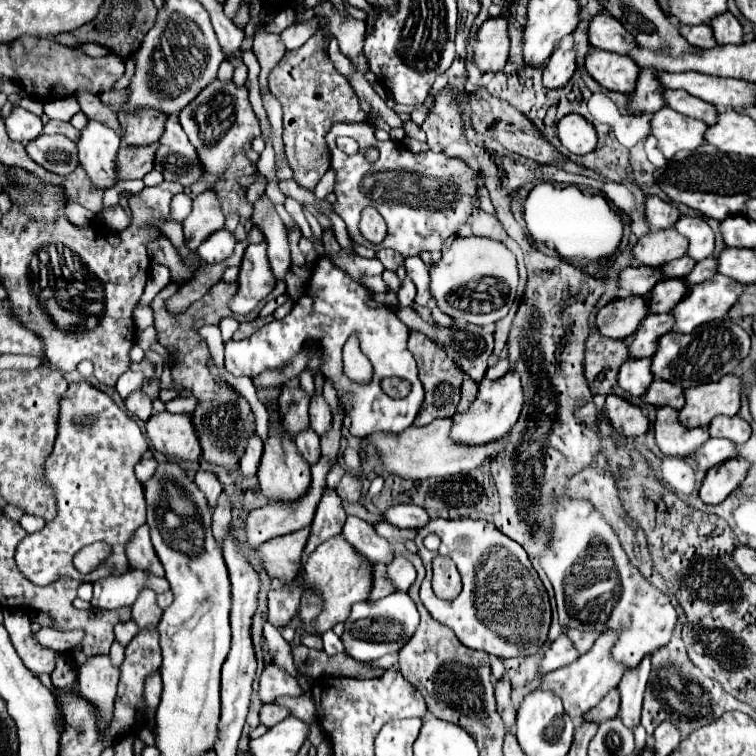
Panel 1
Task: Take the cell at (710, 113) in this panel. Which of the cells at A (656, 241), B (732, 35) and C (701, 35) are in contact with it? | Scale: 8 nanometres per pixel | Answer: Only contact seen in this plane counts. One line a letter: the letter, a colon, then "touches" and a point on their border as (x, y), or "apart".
A: apart
B: apart
C: apart

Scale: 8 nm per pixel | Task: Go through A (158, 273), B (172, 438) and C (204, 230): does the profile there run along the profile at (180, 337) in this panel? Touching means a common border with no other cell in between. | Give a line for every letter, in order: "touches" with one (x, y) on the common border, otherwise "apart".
A: touches (159, 290)
B: touches (196, 434)
C: apart

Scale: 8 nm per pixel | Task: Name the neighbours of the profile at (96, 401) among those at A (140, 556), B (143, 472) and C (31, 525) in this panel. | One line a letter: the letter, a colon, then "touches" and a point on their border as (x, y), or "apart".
A: touches (128, 543)
B: touches (134, 472)
C: touches (38, 531)

